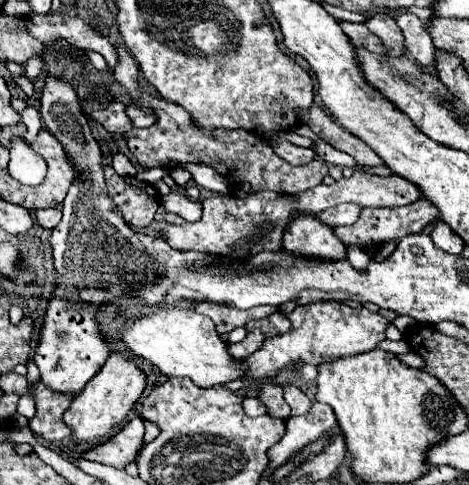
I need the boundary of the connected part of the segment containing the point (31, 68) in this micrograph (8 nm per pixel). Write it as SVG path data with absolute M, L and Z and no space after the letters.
M36 53L34 57L22 63L22 75L32 83L36 83L42 73L44 73L44 53Z

